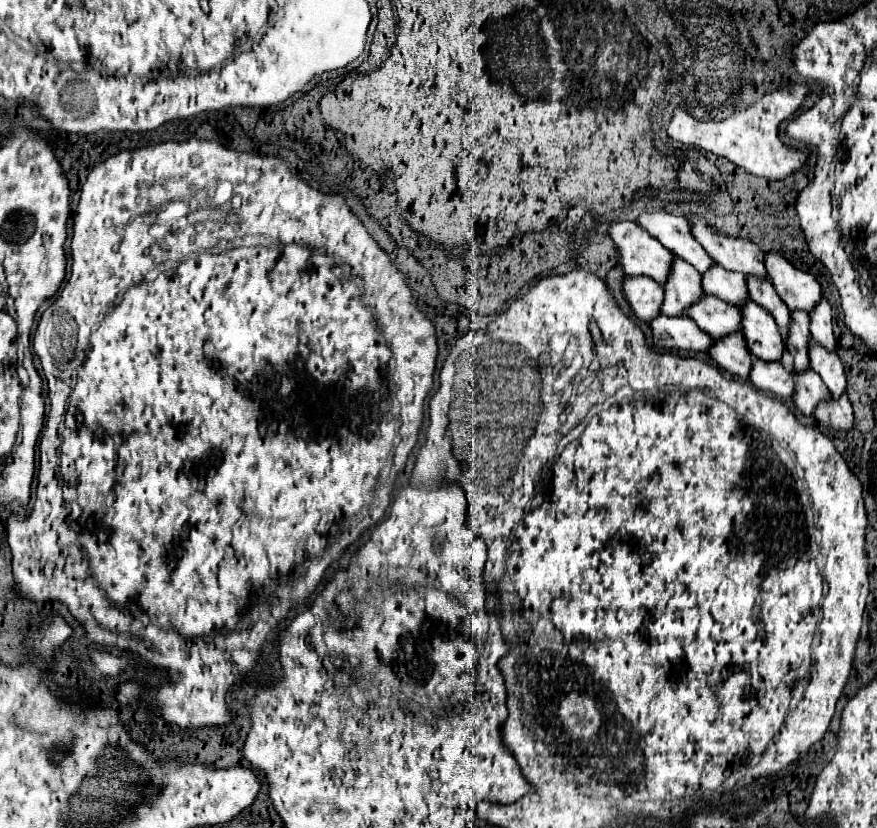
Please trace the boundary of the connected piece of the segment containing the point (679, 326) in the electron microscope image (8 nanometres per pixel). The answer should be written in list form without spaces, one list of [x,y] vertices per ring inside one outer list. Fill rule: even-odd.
[[[658,315],[650,321],[652,345],[656,349],[682,349],[682,351],[706,351],[712,343],[704,331],[700,331],[694,321],[686,315],[666,317]]]

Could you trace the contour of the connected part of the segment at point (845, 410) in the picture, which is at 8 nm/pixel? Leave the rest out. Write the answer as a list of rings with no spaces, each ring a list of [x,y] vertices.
[[[842,395],[838,401],[824,401],[822,405],[818,405],[818,409],[814,411],[814,417],[824,423],[824,425],[830,425],[834,429],[850,429],[852,427],[852,421],[854,421],[854,415],[852,415],[852,405],[848,401],[846,395]]]

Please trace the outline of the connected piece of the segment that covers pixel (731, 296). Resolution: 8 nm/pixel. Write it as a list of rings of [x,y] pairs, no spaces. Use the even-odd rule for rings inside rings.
[[[712,265],[702,275],[702,289],[704,289],[704,293],[716,295],[718,299],[722,299],[730,305],[742,305],[744,301],[748,301],[746,277],[742,273],[726,271],[720,265]]]

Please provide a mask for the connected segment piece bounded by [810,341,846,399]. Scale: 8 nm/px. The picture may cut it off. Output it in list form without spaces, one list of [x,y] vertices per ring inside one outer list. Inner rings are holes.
[[[810,341],[810,367],[822,377],[834,399],[838,399],[846,391],[844,367],[836,351],[830,351],[816,341]]]

